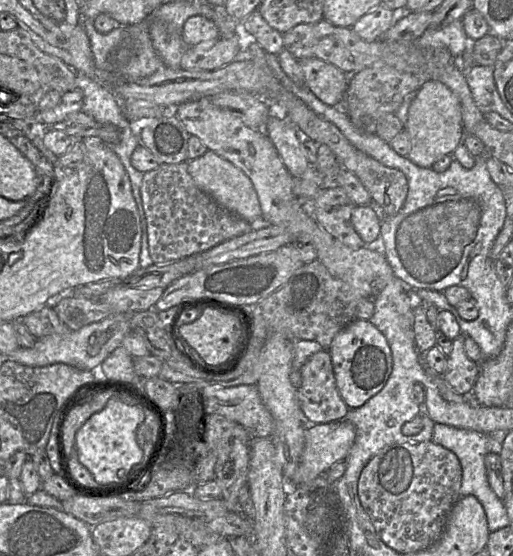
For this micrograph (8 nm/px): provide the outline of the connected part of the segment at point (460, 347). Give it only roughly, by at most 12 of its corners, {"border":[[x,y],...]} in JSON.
{"border":[[461,333],[452,341],[443,378],[470,396],[479,364],[466,355]]}

